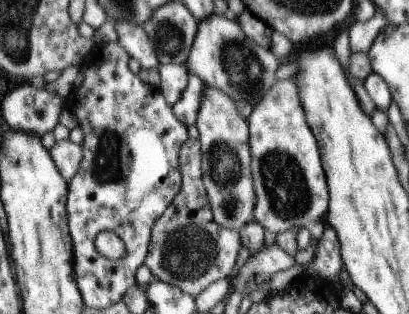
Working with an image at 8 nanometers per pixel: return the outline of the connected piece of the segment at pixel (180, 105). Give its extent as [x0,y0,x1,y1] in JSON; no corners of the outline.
[173,74,207,125]

